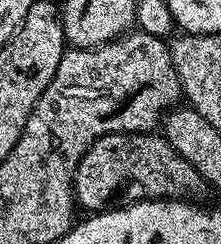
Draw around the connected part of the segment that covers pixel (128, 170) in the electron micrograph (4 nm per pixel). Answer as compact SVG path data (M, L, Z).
M109 132L101 136L83 154L79 166L73 175L73 198L89 214L106 211L107 206L124 206L140 200L179 200L197 198L203 189L201 175L180 156L165 140L164 135L153 132Z

